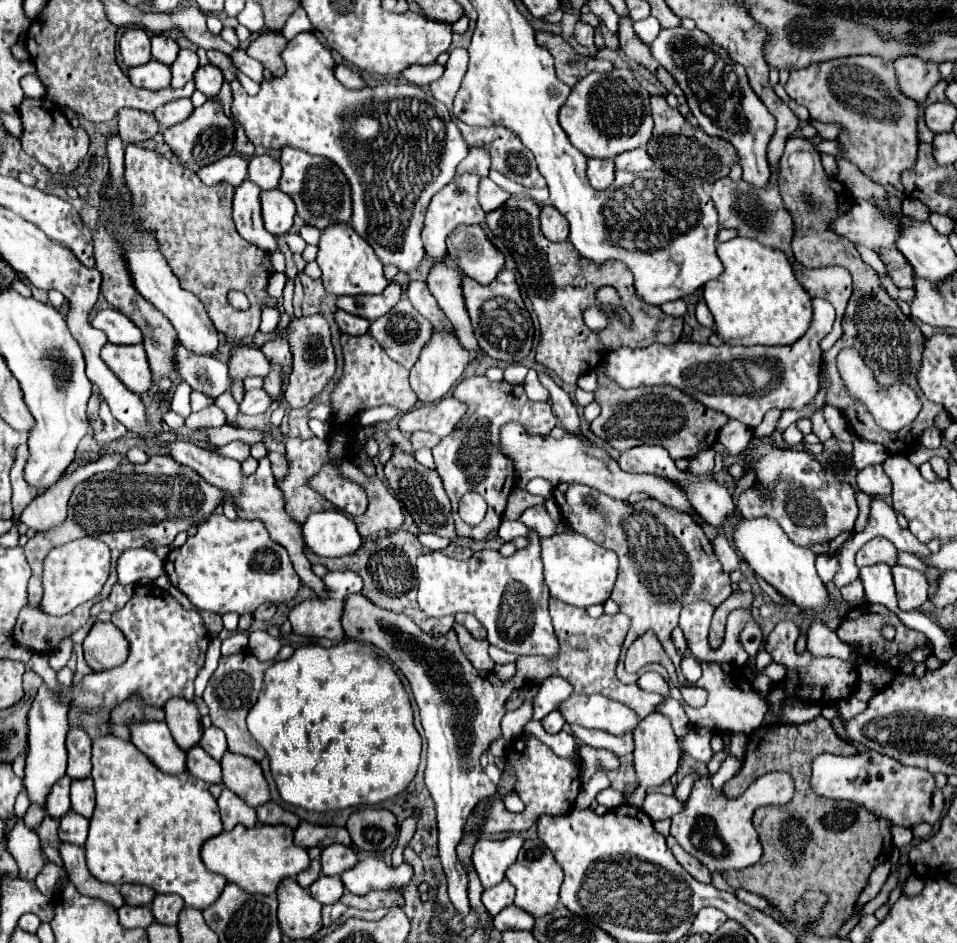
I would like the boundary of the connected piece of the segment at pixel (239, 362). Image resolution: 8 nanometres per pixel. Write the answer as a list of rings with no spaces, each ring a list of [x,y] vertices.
[[[248,346],[234,348],[228,366],[230,366],[230,376],[234,380],[232,394],[234,394],[234,400],[238,404],[242,402],[242,396],[244,396],[242,380],[248,376],[266,378],[270,374],[270,368],[272,368],[270,360],[260,352],[260,348],[248,348]]]

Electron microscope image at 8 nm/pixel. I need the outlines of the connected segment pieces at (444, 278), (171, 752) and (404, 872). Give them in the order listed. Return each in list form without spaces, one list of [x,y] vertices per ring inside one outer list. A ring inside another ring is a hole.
[[[440,262],[438,266],[434,264],[426,282],[428,282],[432,296],[438,300],[440,308],[444,310],[448,320],[454,324],[454,330],[456,330],[460,344],[464,344],[468,352],[474,352],[478,348],[478,342],[474,338],[470,316],[464,306],[462,272],[452,270],[444,262]]]
[[[166,722],[128,724],[130,742],[148,756],[162,772],[180,774],[186,770],[186,754],[176,746]]]
[[[366,858],[354,868],[346,870],[342,876],[346,890],[352,894],[368,894],[374,890],[390,890],[390,886],[402,888],[412,880],[412,866],[400,864],[398,868],[386,866],[380,858]]]

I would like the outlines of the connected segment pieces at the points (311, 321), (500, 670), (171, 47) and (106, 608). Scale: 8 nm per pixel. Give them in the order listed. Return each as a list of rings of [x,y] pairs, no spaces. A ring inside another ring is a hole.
[[[300,316],[290,326],[290,350],[294,356],[294,372],[290,376],[290,384],[284,392],[284,398],[290,408],[304,408],[320,390],[326,386],[326,382],[332,378],[336,368],[336,358],[330,342],[330,328],[324,316]]]
[[[506,664],[506,666],[494,666],[494,674],[498,676],[498,680],[502,682],[508,682],[514,678],[516,674],[516,666],[514,664]]]
[[[168,34],[152,36],[152,58],[170,66],[176,60],[176,56],[178,56],[178,44],[174,38],[170,38]]]
[[[114,584],[112,586],[112,592],[106,600],[100,600],[92,606],[92,616],[96,618],[100,612],[110,612],[114,614],[116,610],[124,608],[124,604],[132,598],[134,594],[134,586],[122,586],[122,584]]]

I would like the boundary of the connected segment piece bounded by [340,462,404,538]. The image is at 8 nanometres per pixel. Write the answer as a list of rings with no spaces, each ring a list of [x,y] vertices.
[[[340,462],[340,470],[344,476],[350,476],[352,482],[364,486],[370,498],[368,510],[362,516],[354,518],[354,524],[362,538],[376,536],[380,530],[396,530],[404,524],[402,504],[390,494],[390,490],[382,484],[378,476],[366,476],[352,462]]]

